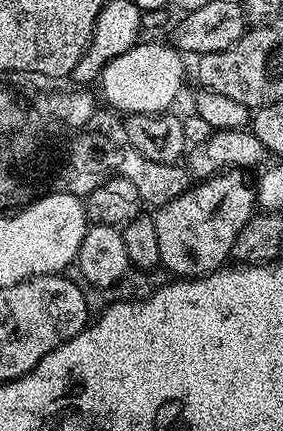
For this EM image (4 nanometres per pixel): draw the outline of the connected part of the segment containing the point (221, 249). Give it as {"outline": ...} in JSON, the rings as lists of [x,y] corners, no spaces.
{"outline":[[[225,169],[223,173],[216,173],[212,177],[189,184],[185,193],[170,199],[170,203],[161,205],[155,210],[160,265],[169,274],[180,279],[202,277],[205,273],[212,273],[221,268],[231,258],[234,239],[238,239],[238,231],[246,227],[246,223],[253,217],[257,208],[256,190],[253,182],[251,180],[248,182],[248,177],[249,174],[243,169]]]}

